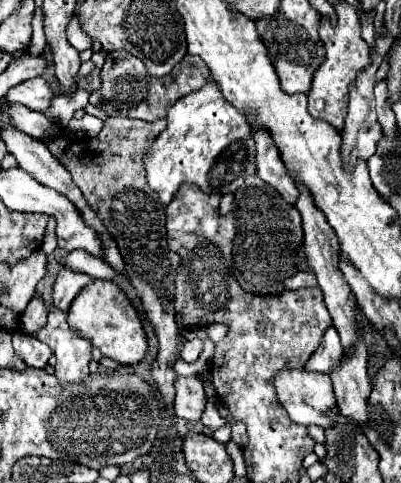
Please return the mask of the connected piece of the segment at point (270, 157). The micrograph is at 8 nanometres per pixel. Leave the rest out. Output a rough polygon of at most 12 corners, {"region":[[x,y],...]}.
{"region":[[253,130],[257,176],[295,206],[299,190],[265,130]]}

